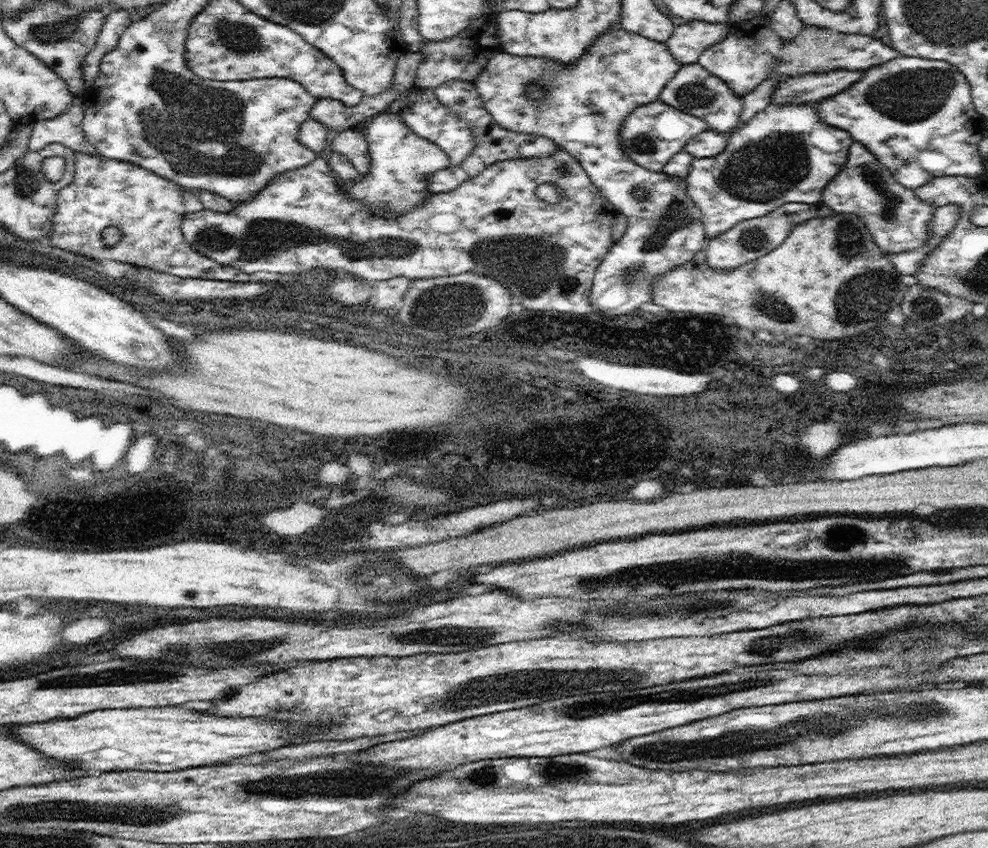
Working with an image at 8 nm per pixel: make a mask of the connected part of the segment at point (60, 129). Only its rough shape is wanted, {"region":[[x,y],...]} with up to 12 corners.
{"region":[[75,95],[66,113],[33,124],[29,149],[58,142],[97,155],[81,124],[85,97]]}

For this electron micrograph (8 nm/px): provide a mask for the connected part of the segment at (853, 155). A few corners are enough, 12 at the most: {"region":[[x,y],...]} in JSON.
{"region":[[853,141],[822,204],[885,253],[918,250],[936,205]]}

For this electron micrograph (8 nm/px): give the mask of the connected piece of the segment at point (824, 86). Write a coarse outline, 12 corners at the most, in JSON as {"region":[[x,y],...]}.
{"region":[[827,70],[779,81],[770,106],[817,104],[864,78]]}

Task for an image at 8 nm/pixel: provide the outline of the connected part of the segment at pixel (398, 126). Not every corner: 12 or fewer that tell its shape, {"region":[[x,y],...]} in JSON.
{"region":[[398,114],[363,128],[370,170],[349,189],[375,213],[403,215],[451,165]]}

